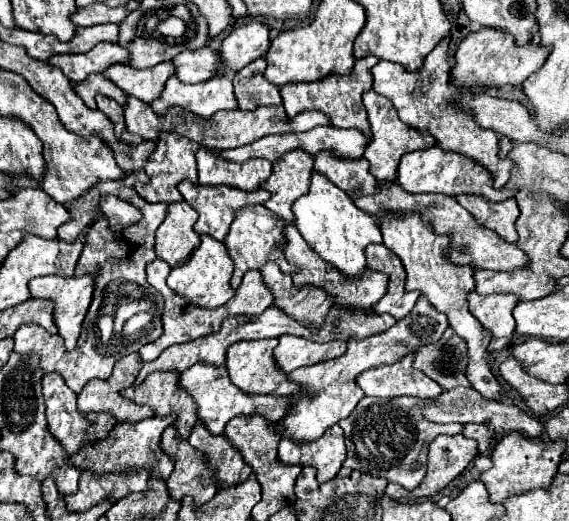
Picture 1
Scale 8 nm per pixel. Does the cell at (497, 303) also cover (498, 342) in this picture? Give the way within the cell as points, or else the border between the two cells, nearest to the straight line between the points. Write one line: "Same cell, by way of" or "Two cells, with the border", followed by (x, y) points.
Same cell, by way of (504, 340)

